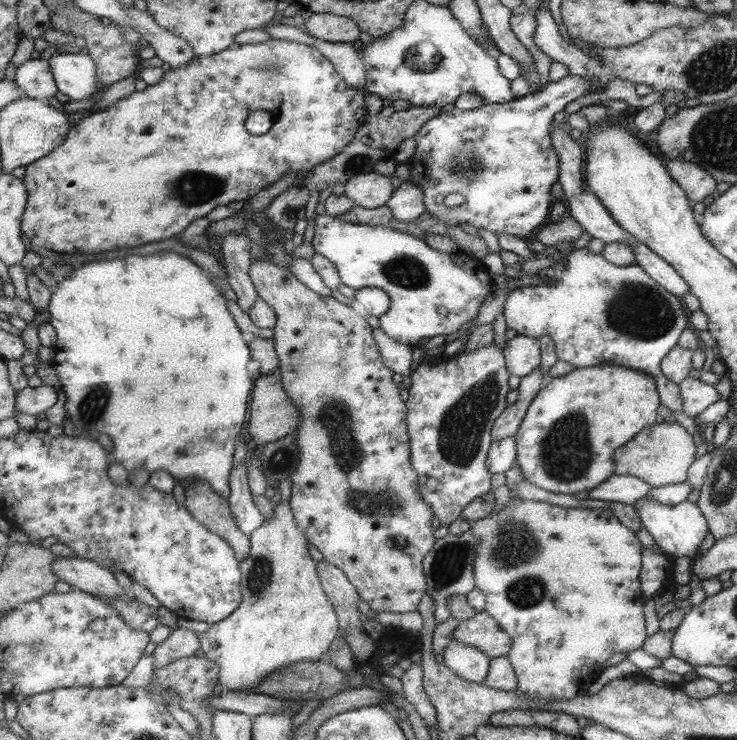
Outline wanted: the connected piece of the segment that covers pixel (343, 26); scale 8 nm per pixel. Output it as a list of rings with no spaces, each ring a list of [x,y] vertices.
[[[313,13],[304,24],[306,34],[322,42],[355,44],[359,38],[357,24],[346,17]]]

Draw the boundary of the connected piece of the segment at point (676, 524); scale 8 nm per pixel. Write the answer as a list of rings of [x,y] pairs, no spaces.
[[[637,500],[633,504],[633,508],[639,516],[642,527],[651,535],[656,546],[663,550],[664,554],[671,558],[683,556],[694,563],[697,558],[695,551],[709,530],[705,516],[697,504],[684,501],[674,506],[666,506],[657,502]]]

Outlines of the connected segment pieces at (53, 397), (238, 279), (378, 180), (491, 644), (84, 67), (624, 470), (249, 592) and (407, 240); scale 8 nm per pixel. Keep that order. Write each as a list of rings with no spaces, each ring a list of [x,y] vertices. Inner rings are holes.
[[[42,384],[40,387],[29,386],[17,392],[16,411],[32,415],[46,413],[59,402],[57,389],[57,387]]]
[[[227,233],[227,236],[222,238],[222,252],[219,254],[223,257],[221,264],[226,270],[226,281],[229,283],[229,288],[235,293],[236,303],[243,313],[247,313],[258,297],[248,275],[252,262],[249,248],[252,246],[252,242],[246,235]]]
[[[373,171],[351,177],[344,184],[345,196],[365,209],[383,206],[391,196],[391,184],[385,176]]]
[[[485,611],[475,613],[471,618],[458,621],[452,632],[455,641],[476,646],[490,658],[506,656],[511,648],[509,635]]]
[[[71,49],[58,50],[52,57],[47,56],[51,63],[51,69],[54,70],[54,77],[58,83],[61,93],[68,96],[73,102],[79,102],[83,98],[89,98],[96,89],[95,65],[89,55],[78,54]]]
[[[659,423],[639,430],[625,445],[614,451],[614,475],[639,478],[651,487],[686,482],[686,471],[695,460],[695,444],[678,423]]]
[[[280,502],[273,507],[273,517],[264,522],[252,534],[249,556],[241,562],[242,601],[238,609],[222,621],[213,623],[207,630],[196,634],[199,648],[207,659],[218,666],[218,682],[226,690],[254,692],[254,687],[275,670],[291,666],[295,662],[319,661],[337,636],[337,620],[326,598],[325,589],[319,586],[315,576],[315,562],[307,554],[307,542],[293,518],[289,503]]]
[[[326,213],[315,214],[313,220],[314,235],[311,244],[314,254],[330,260],[338,271],[341,282],[354,291],[365,287],[379,288],[389,296],[389,308],[385,314],[379,316],[378,327],[395,342],[415,346],[421,338],[430,339],[459,330],[469,319],[476,318],[485,296],[489,294],[489,290],[494,289],[492,279],[486,272],[483,282],[473,276],[473,270],[477,268],[475,260],[431,250],[423,244],[423,239],[415,238],[414,235],[391,230],[389,226],[343,222],[342,219]]]

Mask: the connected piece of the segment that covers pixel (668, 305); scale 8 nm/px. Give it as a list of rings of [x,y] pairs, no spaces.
[[[586,248],[571,250],[565,259],[564,269],[557,273],[557,282],[551,286],[519,286],[511,289],[502,308],[506,328],[529,338],[549,336],[554,342],[556,357],[574,368],[587,368],[615,364],[649,374],[658,386],[661,403],[671,412],[683,412],[682,390],[662,373],[662,358],[678,344],[685,322],[685,312],[679,297],[659,286],[637,265],[615,266],[606,262],[601,254],[591,254]]]

